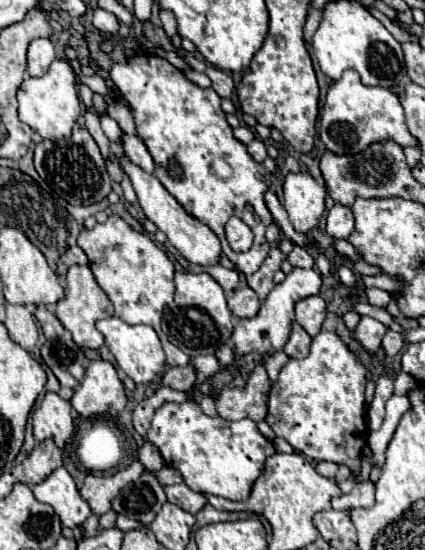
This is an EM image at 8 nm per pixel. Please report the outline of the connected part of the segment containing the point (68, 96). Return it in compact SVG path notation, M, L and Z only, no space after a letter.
M56 58L48 72L40 78L32 78L26 76L22 86L18 88L18 114L20 120L28 126L32 126L42 138L50 138L50 140L60 140L60 138L68 138L72 132L74 122L80 116L80 98L78 98L78 90L76 90L76 78L74 78L74 70L68 64L66 58Z

